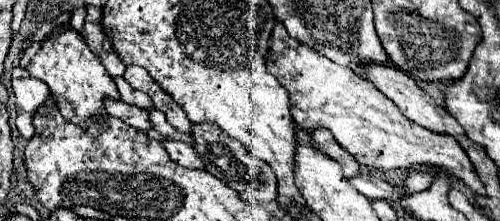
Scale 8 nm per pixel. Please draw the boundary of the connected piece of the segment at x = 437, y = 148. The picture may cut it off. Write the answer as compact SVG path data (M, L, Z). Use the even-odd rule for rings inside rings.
M283 23L275 25L275 29L271 33L271 47L269 47L265 59L267 59L267 71L271 75L275 75L279 79L279 83L289 91L291 115L293 115L293 119L299 127L303 127L307 131L313 131L317 127L327 127L333 133L333 137L337 139L337 143L341 147L345 147L361 165L383 169L383 171L427 165L427 167L433 167L433 169L447 171L449 175L457 177L465 187L469 187L473 193L483 195L483 183L477 177L471 159L467 159L467 153L463 151L463 147L455 139L451 139L451 135L433 133L433 131L409 121L397 109L397 105L389 97L385 97L369 79L357 75L349 67L341 67L341 65L333 63L325 55L317 53L313 47L303 45L297 39L289 37Z

